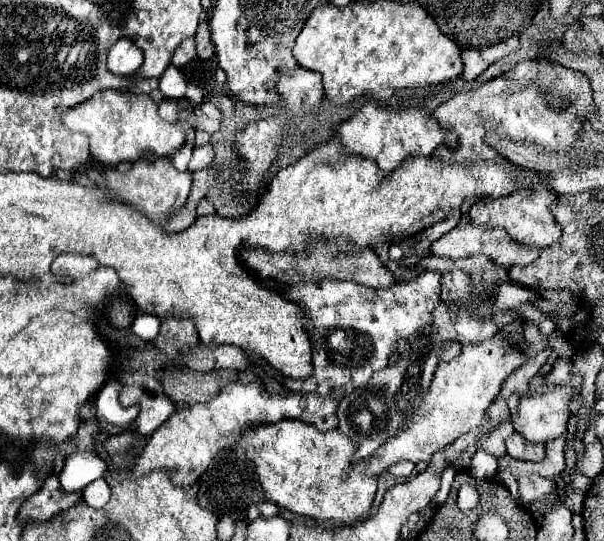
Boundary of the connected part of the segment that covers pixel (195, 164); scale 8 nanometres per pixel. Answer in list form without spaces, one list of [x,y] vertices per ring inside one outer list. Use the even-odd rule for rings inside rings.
[[[212,144],[198,146],[198,148],[194,148],[194,152],[192,152],[192,158],[190,158],[190,164],[188,164],[188,168],[190,168],[192,172],[196,172],[196,170],[202,170],[202,168],[210,166],[212,158],[214,158],[214,148],[212,148]]]

